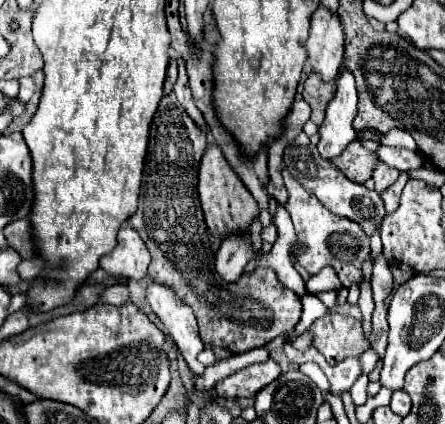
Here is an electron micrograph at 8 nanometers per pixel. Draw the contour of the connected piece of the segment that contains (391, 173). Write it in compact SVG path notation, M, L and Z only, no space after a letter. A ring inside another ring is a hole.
M378 162L376 168L374 168L374 172L372 172L372 180L376 182L376 190L378 192L386 190L390 184L394 184L394 180L398 178L398 174L400 172L396 168L390 168L384 162Z

